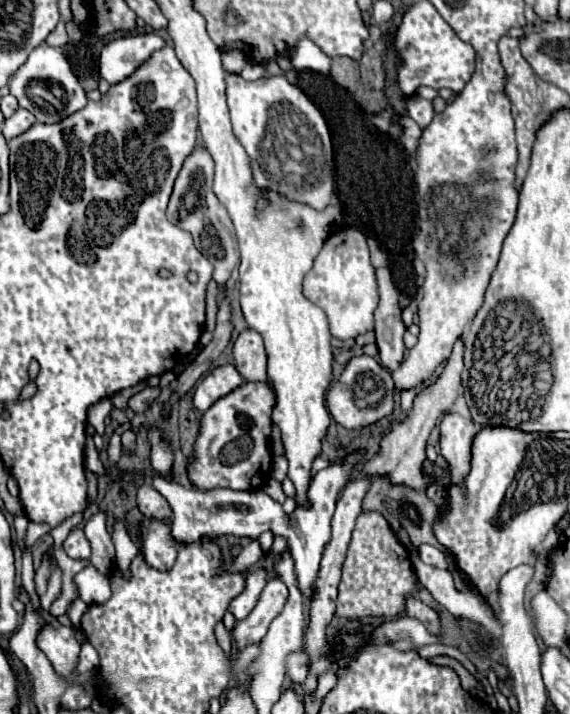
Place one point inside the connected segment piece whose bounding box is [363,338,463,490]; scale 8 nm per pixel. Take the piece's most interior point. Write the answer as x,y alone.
401,455

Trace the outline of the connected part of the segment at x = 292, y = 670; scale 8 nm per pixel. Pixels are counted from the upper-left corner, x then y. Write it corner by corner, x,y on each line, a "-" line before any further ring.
293,652
287,656
287,676
295,684
303,684
309,670
309,658
305,652

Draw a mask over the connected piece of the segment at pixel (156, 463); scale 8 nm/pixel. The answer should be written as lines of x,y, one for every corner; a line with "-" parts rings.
159,430
149,432
149,446
151,446
151,464
153,468
163,474
165,478
171,478
171,464
173,464
173,454
169,450
169,444
163,440
163,434

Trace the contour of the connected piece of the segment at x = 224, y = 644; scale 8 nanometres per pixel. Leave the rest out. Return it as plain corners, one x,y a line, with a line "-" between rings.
219,622
219,624
217,624
215,634
217,634
217,642
219,642
219,646
221,646
221,648
223,648
223,652
229,656
229,654
231,654
231,634
225,630
223,622

